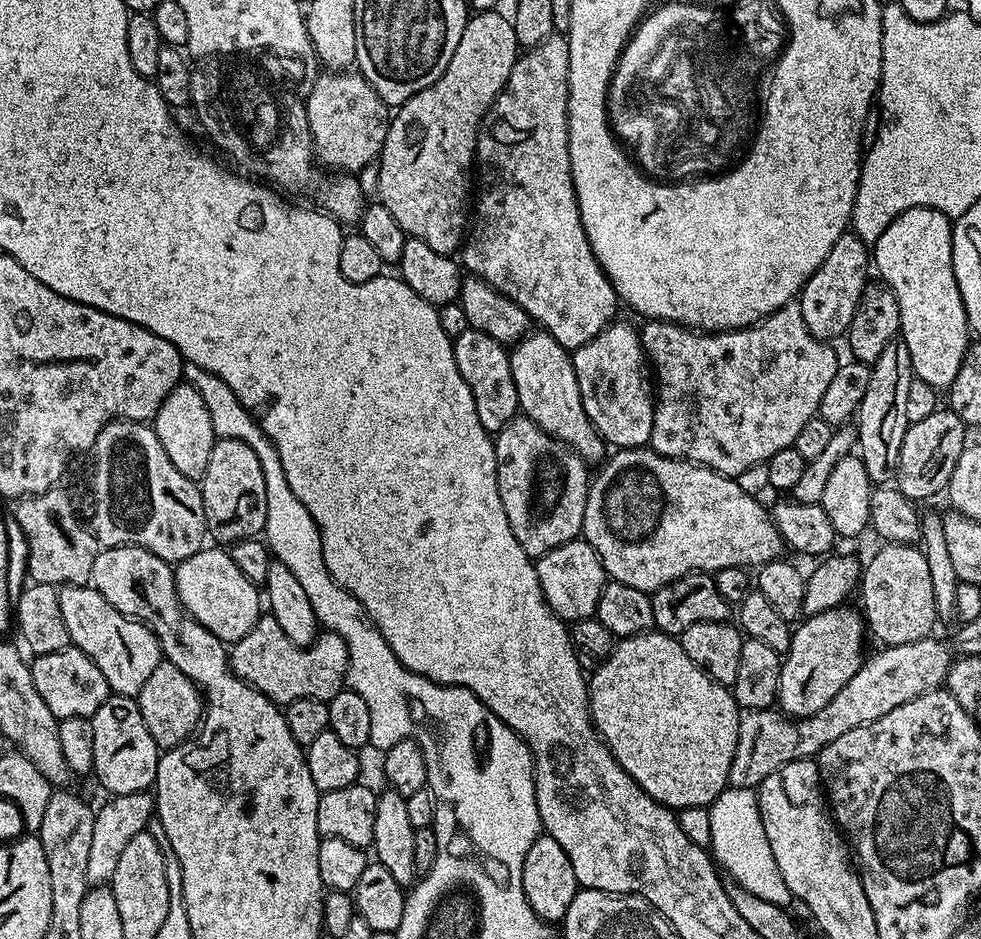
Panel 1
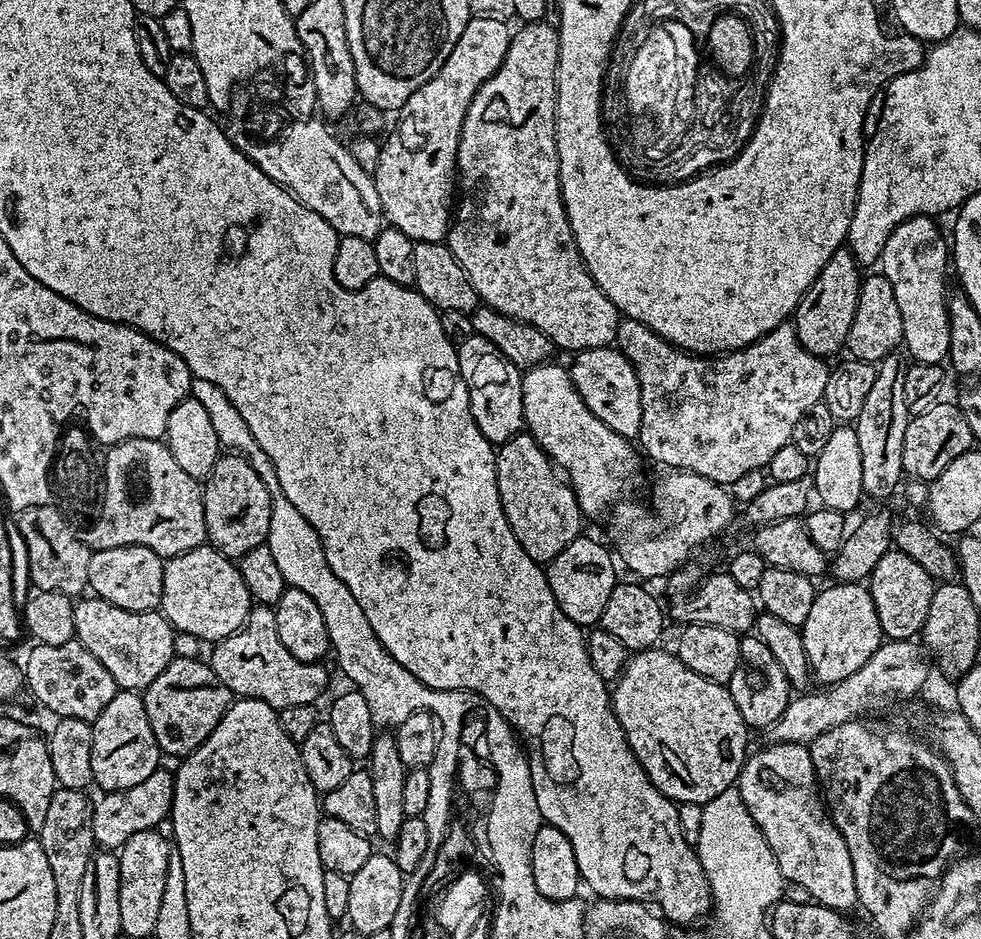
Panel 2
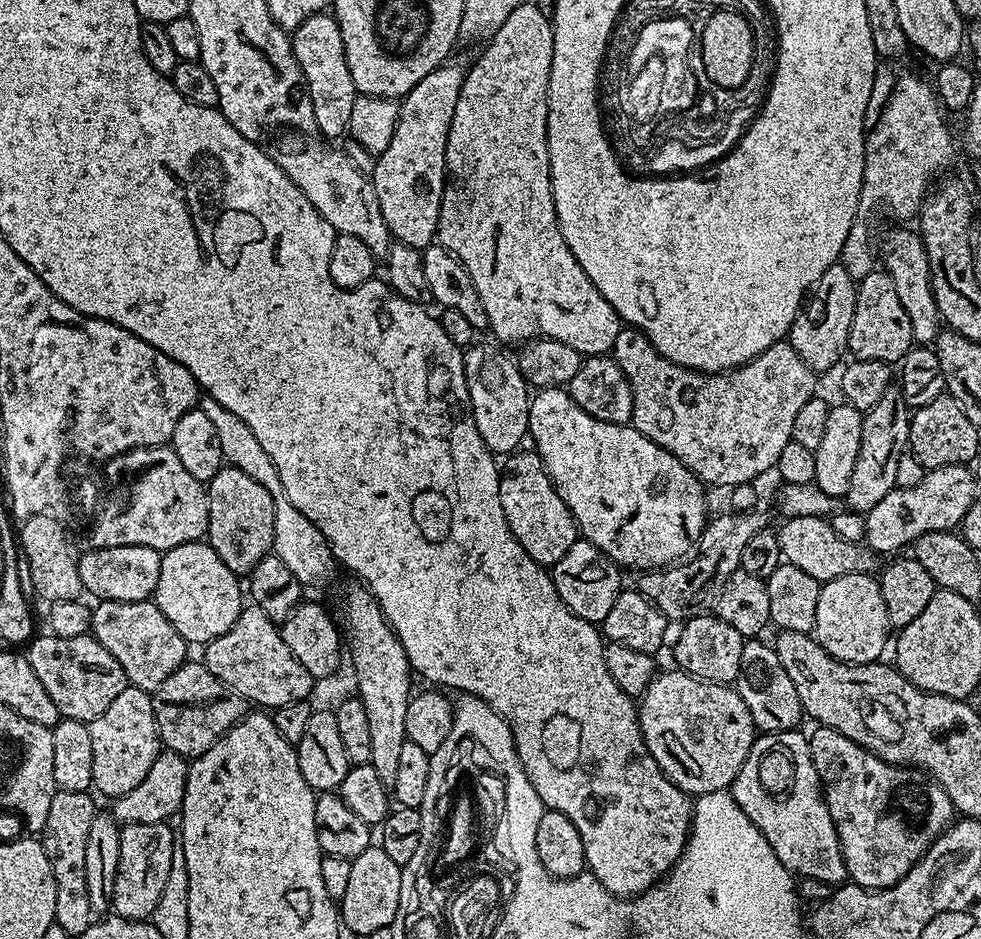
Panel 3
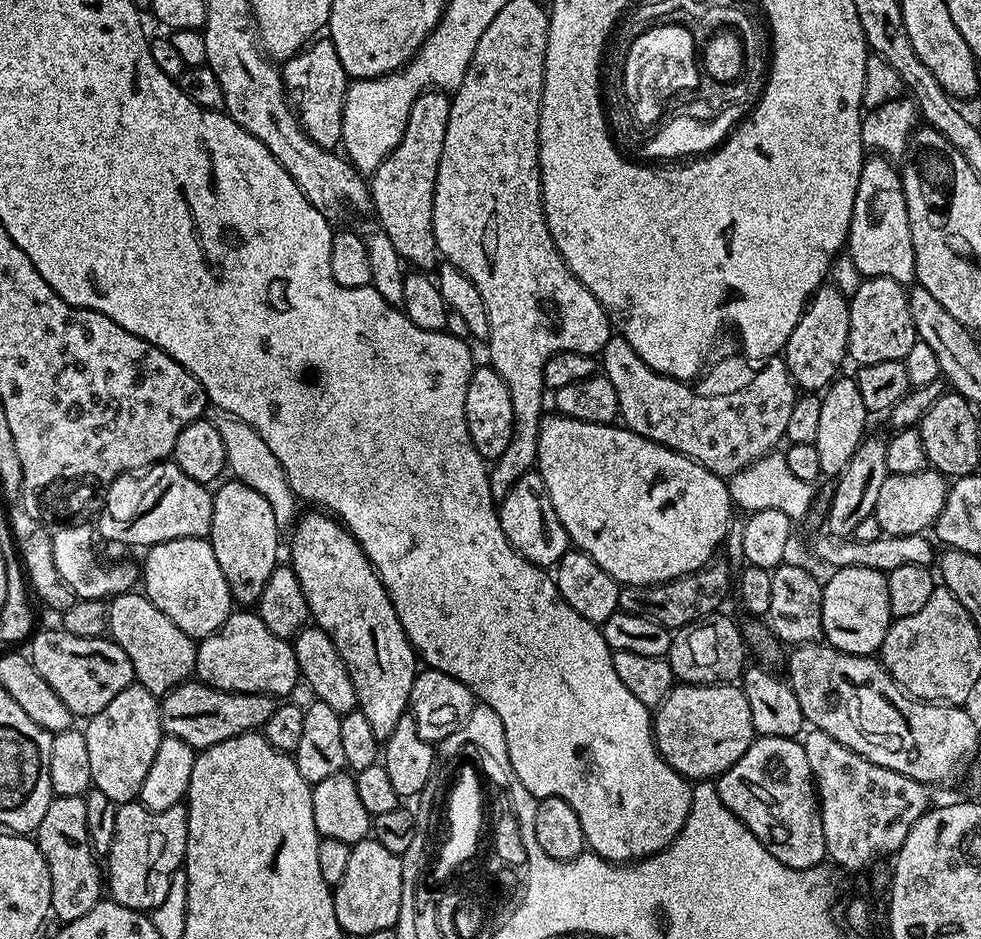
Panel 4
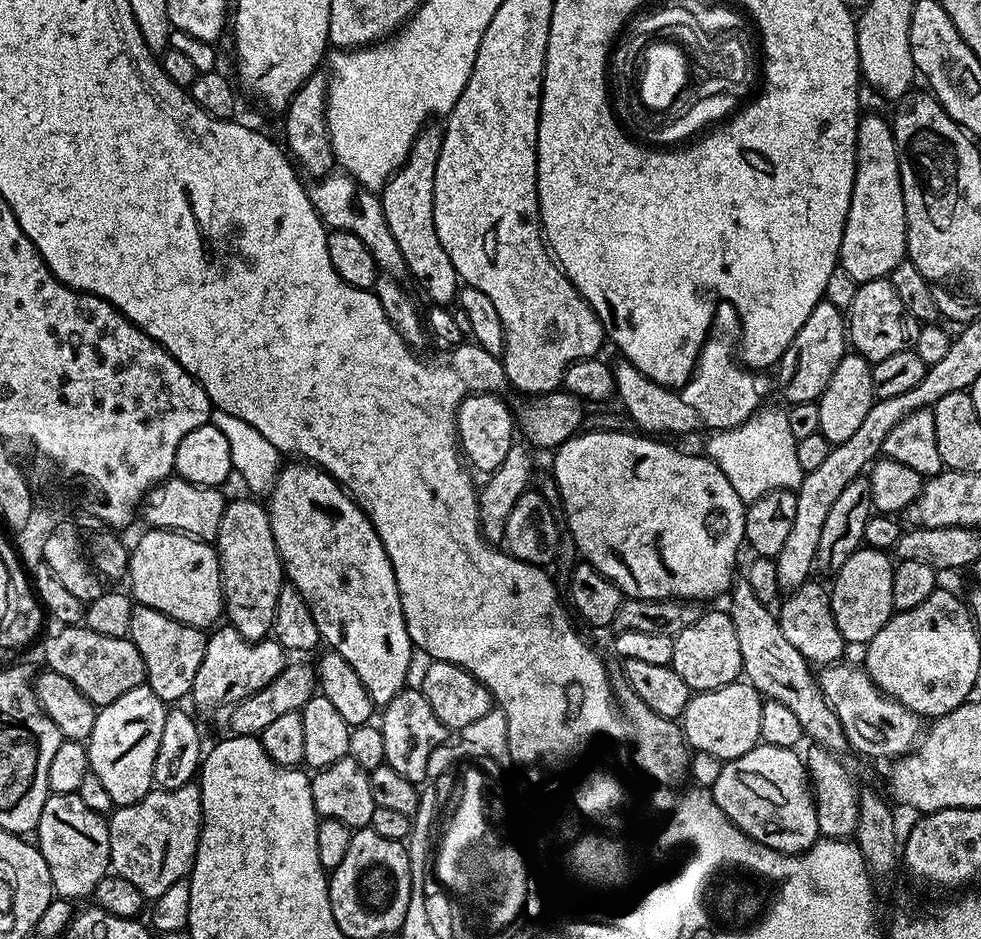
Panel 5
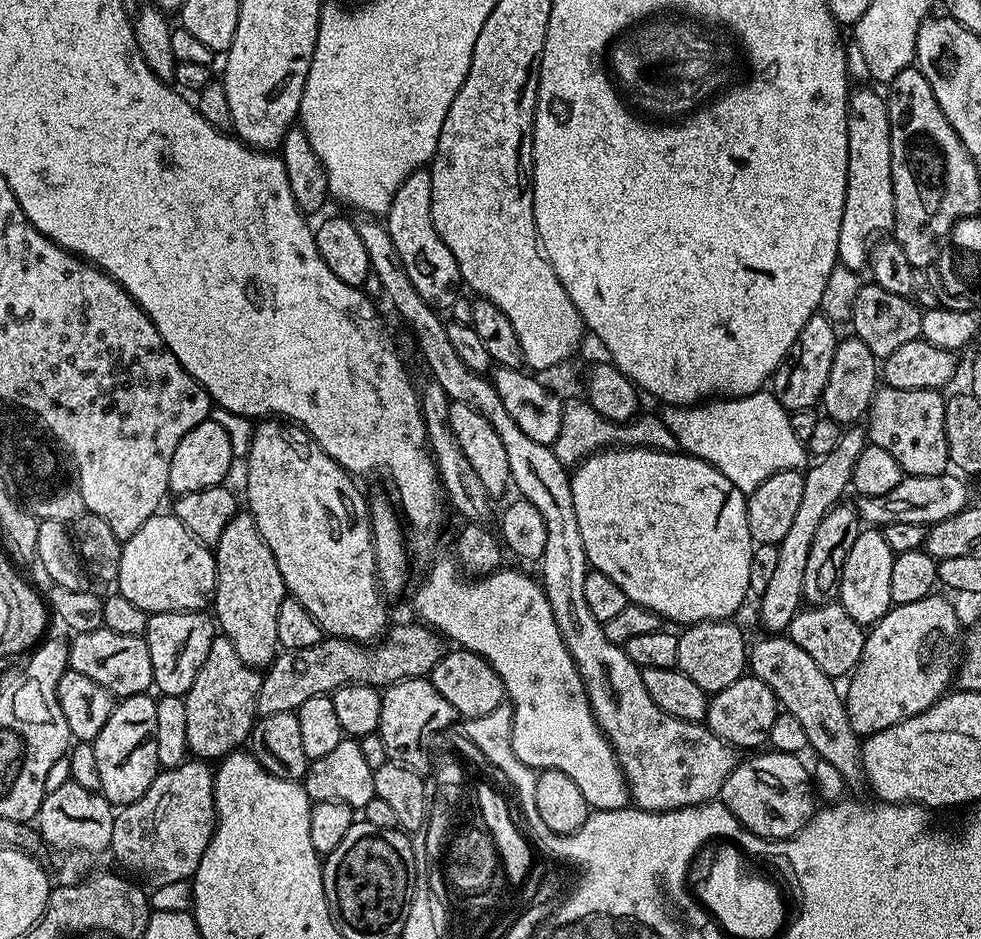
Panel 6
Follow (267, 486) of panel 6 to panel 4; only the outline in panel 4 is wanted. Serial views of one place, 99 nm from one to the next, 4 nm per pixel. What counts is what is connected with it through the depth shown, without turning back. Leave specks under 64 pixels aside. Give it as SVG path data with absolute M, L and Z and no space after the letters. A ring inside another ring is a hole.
M308 510L303 516L304 513L295 521L290 532L290 566L294 574L298 574L298 582L302 582L302 594L306 594L309 617L314 621L315 627L321 628L332 639L338 654L342 654L346 662L350 682L354 682L357 709L366 714L374 730L374 738L386 741L390 734L394 734L394 726L398 726L398 722L409 711L408 695L418 671L418 657L407 634L402 630L402 622L376 573L376 567L366 558L362 546L335 516L329 516L323 510Z

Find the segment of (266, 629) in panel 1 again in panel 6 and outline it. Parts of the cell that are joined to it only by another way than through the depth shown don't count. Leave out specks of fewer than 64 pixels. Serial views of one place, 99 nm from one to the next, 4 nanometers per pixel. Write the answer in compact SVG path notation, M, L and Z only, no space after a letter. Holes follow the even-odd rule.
M217 635L210 654L206 654L206 662L202 662L202 670L198 670L198 678L194 678L194 686L184 695L186 742L193 757L219 761L251 737L252 726L258 719L256 699L261 679L257 669L246 666L246 662L238 658L238 650L230 646L228 637Z

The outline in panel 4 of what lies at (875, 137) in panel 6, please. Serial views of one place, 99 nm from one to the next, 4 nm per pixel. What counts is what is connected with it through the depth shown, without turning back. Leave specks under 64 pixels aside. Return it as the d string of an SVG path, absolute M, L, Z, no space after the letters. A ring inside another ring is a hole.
M872 154L865 159L860 177L858 178L858 190L854 194L854 214L850 218L850 230L846 254L858 266L861 277L885 276L894 278L894 282L908 286L916 279L916 267L914 266L914 242L910 234L910 218L906 210L906 198L904 197L904 183L900 181L900 172L891 159L879 154Z

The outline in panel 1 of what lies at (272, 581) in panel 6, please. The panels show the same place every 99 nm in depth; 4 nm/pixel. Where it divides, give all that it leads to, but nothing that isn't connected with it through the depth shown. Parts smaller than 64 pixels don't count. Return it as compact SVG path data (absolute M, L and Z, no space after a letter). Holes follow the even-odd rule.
M226 438L217 442L210 454L210 466L206 466L202 491L204 494L204 523L211 539L212 536L216 539L213 541L250 540L263 533L266 526L266 478L262 478L262 470L258 466L258 454L254 454L250 446L234 438Z

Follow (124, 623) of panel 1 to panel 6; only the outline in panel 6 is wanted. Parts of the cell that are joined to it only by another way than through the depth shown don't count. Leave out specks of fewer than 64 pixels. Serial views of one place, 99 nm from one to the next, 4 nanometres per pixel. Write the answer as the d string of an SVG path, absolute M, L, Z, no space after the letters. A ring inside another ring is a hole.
M207 611L199 612L153 612L148 618L148 629L143 638L150 650L150 666L154 666L152 683L160 696L183 696L194 686L206 654L218 635L217 625L208 617Z

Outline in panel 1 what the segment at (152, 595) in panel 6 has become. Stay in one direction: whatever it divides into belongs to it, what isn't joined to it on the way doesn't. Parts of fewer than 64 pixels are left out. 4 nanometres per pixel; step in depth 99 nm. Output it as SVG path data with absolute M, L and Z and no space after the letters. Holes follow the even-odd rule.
M205 546L200 551L190 554L190 558L179 561L175 565L176 574L176 593L180 599L180 607L199 622L202 626L206 626L206 630L210 630L210 634L214 634L214 638L218 638L220 643L225 646L231 646L238 643L242 638L246 638L246 634L250 634L250 630L254 630L254 626L258 623L262 615L262 592L257 585L250 582L250 578L246 578L246 574L242 574L242 570L238 570L238 566L234 566L234 558L231 551L222 549L220 546Z

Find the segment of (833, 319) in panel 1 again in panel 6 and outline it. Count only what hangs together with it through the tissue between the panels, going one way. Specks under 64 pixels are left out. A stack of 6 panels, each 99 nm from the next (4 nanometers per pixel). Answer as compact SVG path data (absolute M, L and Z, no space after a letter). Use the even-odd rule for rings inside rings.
M814 315L806 326L802 326L802 334L794 342L788 352L788 357L777 368L770 388L775 393L778 402L789 413L807 408L816 408L824 399L826 378L830 378L830 365L834 363L834 350L838 339L837 325L822 315Z

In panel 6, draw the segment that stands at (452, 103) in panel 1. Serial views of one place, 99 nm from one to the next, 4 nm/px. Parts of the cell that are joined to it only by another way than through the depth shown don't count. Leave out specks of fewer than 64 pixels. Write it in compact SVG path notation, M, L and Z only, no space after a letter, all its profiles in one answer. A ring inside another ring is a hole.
M414 171L402 182L402 186L398 186L398 194L394 194L386 223L390 238L394 238L394 250L398 250L398 258L402 258L402 266L406 266L410 282L414 282L414 290L422 294L422 298L431 308L451 310L454 302L462 296L460 267L458 262L454 262L454 254L450 254L450 246L442 242L434 226L431 171Z

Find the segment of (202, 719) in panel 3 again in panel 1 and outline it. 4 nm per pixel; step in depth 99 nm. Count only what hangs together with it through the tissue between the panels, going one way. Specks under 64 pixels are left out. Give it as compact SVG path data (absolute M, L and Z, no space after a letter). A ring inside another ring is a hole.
M161 659L160 664L154 666L150 678L146 678L138 703L142 710L142 722L146 722L146 730L150 730L150 738L154 738L157 748L167 750L177 748L199 729L206 700L196 683L182 674L178 666Z

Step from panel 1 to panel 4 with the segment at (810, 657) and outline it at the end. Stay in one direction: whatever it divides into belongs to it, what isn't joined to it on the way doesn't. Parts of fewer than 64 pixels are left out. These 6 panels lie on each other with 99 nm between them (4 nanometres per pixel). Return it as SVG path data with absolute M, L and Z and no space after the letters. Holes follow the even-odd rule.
M866 566L837 568L832 577L823 581L822 626L823 639L833 648L855 656L879 653L882 642L893 622L890 610L890 590L887 575Z

